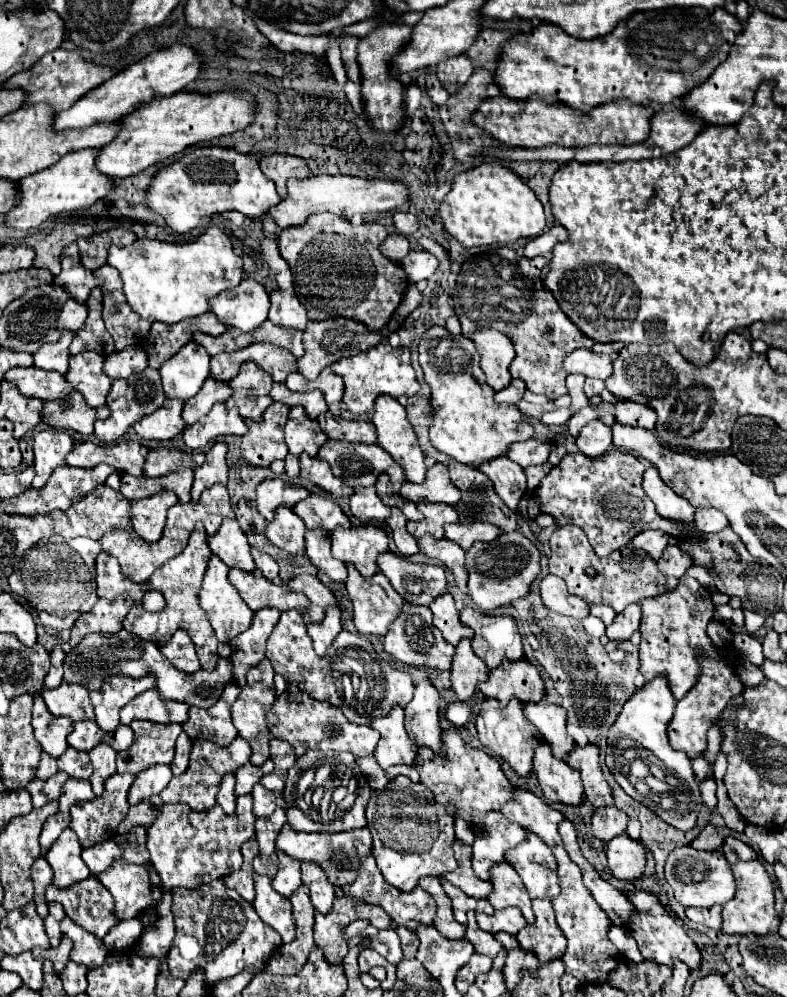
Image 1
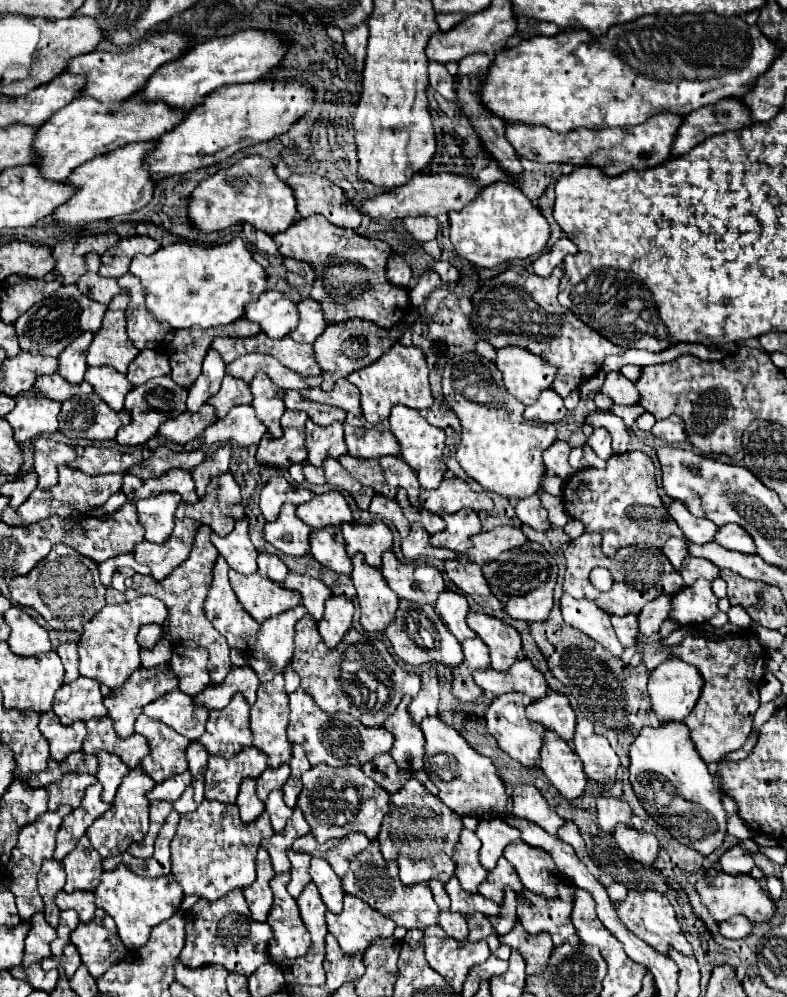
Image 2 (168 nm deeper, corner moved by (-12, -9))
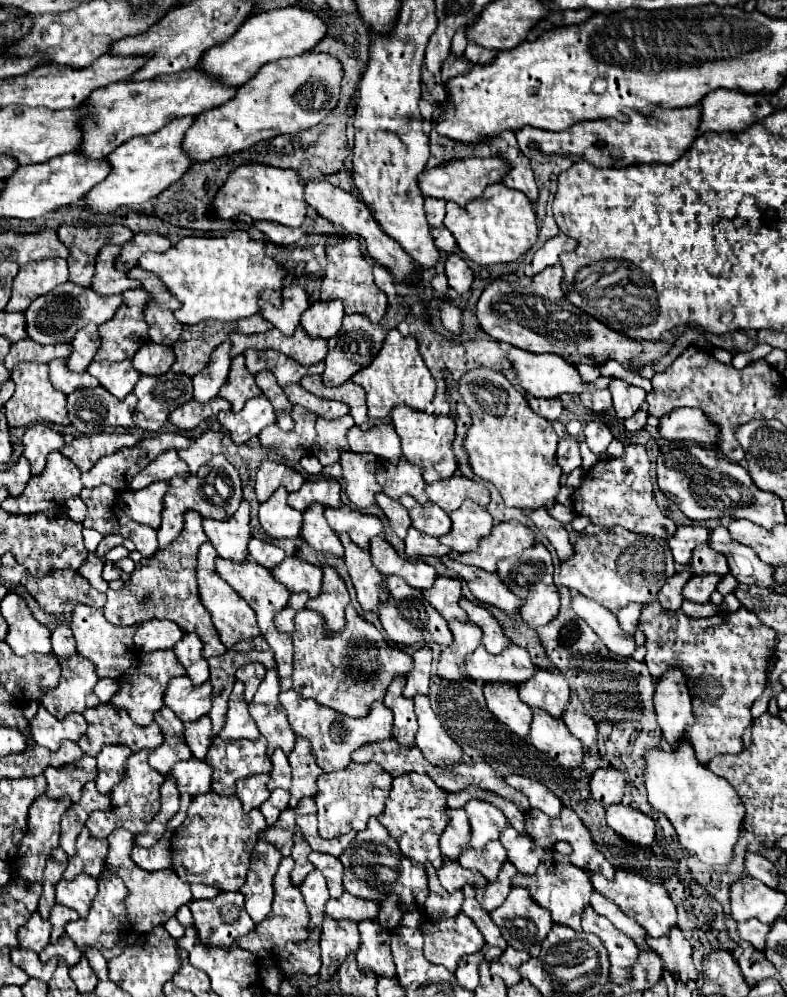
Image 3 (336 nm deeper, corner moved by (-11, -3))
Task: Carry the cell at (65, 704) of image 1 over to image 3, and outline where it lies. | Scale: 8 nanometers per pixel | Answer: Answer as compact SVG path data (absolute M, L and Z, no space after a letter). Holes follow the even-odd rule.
M81 655L59 657L59 665L59 685L43 691L41 705L59 719L69 713L83 713L85 709L99 705L99 699L93 693L93 687L99 681L95 675L95 665Z

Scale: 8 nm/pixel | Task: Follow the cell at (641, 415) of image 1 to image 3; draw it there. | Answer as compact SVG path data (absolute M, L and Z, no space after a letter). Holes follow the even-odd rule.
M679 409L671 415L665 415L659 425L659 435L669 441L695 441L703 445L719 443L719 427L709 421L701 409Z

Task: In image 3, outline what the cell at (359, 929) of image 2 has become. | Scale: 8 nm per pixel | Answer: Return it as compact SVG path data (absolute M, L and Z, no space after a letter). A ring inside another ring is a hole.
M347 891L339 899L329 899L325 913L333 919L351 919L355 923L363 919L375 921L375 915L379 913L379 901L359 899L355 895L347 895Z

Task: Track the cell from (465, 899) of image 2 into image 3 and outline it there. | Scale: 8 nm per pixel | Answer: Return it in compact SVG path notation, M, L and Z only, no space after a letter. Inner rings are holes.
M443 857L443 865L441 869L437 871L439 875L439 881L441 885L447 889L447 891L455 891L455 889L461 889L465 883L471 883L473 887L485 887L487 879L483 879L483 875L479 871L471 871L471 869L465 869L461 867L457 861L451 861L447 857Z

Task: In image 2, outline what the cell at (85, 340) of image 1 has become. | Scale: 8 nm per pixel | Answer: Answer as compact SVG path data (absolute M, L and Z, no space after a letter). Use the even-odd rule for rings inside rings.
M116 295L102 321L102 329L94 335L88 347L88 365L110 365L126 373L130 361L138 355L136 347L128 341L124 309L128 305L126 295Z

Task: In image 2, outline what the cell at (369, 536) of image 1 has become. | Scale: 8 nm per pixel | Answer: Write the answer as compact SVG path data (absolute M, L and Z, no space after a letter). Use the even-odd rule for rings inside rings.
M372 521L368 525L362 523L342 525L342 533L348 557L362 553L370 567L374 569L382 567L382 553L392 549L392 531L386 523Z

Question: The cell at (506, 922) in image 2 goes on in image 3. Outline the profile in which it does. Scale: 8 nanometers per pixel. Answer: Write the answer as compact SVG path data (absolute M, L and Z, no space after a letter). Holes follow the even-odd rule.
M505 861L497 879L493 883L487 883L485 889L475 891L479 903L483 903L483 907L487 907L487 911L493 911L495 907L499 907L507 899L509 889L511 889L511 879L515 873L517 873L515 865L511 861Z

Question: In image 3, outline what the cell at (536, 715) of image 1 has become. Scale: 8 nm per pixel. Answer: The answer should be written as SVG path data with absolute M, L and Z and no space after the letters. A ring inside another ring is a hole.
M539 669L533 677L523 683L517 683L519 697L529 707L539 707L551 715L561 717L569 701L569 683L563 675Z

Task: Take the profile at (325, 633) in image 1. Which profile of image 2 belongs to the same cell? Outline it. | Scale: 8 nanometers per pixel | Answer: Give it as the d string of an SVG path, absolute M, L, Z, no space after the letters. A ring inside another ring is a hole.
M330 597L326 601L326 611L322 621L318 621L318 631L328 649L336 649L346 631L352 625L354 605L346 597Z

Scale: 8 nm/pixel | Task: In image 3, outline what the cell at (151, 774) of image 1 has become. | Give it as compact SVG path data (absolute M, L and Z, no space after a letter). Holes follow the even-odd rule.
M191 757L187 761L179 761L171 773L175 775L175 781L179 783L181 793L197 797L211 791L213 767L205 759Z

